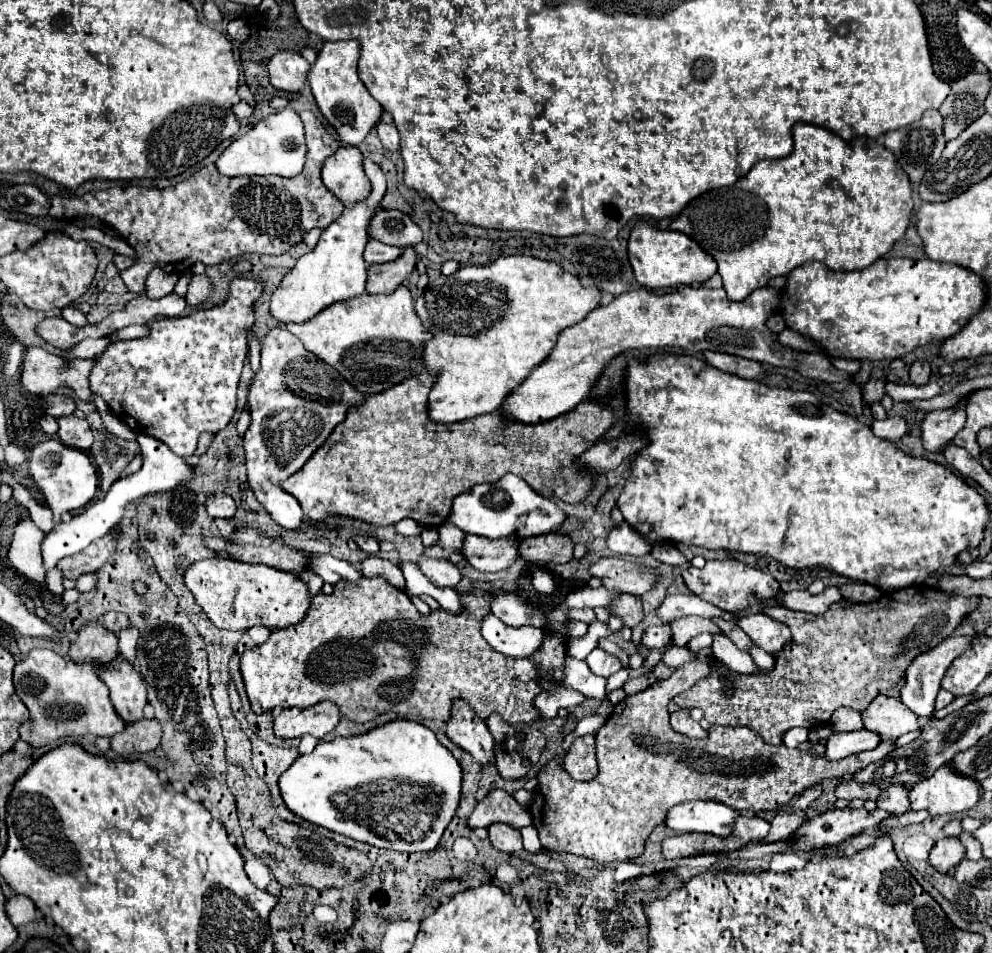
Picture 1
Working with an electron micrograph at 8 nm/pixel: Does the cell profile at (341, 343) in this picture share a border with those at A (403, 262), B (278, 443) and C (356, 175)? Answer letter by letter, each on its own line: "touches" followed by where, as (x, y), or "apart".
A: touches (383, 294)
B: touches (322, 361)
C: apart

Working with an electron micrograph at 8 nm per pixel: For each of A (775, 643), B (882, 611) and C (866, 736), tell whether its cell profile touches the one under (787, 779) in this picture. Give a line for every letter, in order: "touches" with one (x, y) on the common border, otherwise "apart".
A: apart
B: touches (751, 729)
C: touches (851, 754)

